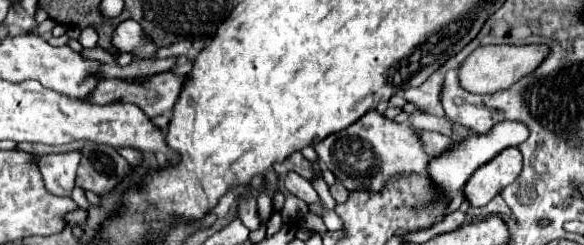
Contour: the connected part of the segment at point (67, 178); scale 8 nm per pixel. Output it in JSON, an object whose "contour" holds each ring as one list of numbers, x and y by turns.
{"contour":[[82,151,50,153,38,157,46,189,54,195,70,195,74,189,74,179,80,161,82,161]]}

